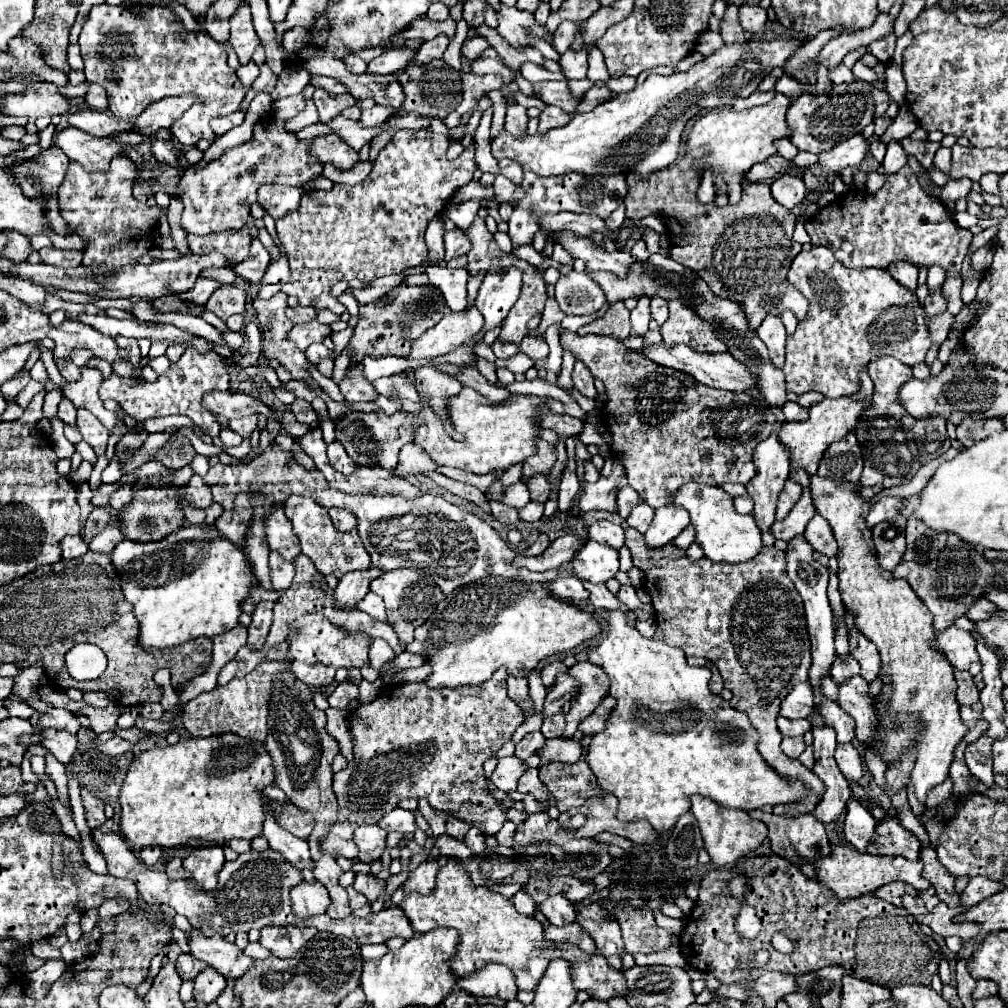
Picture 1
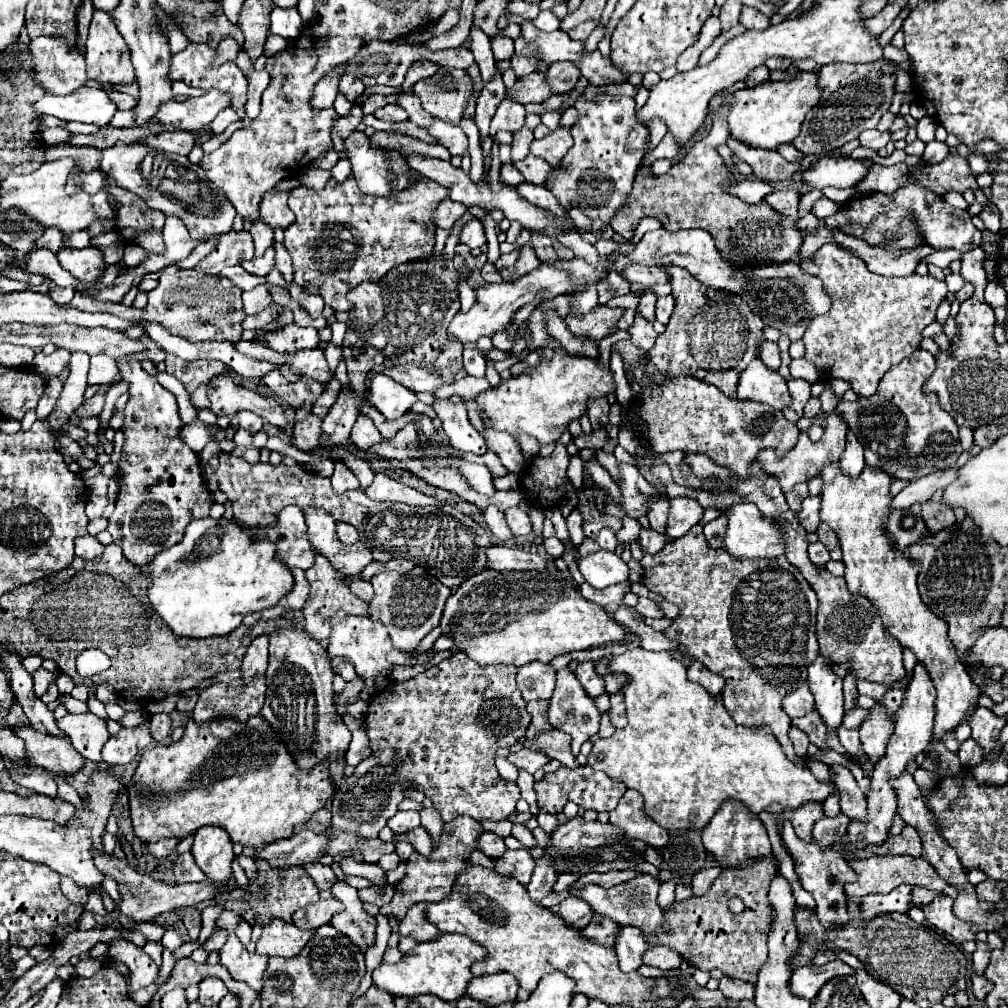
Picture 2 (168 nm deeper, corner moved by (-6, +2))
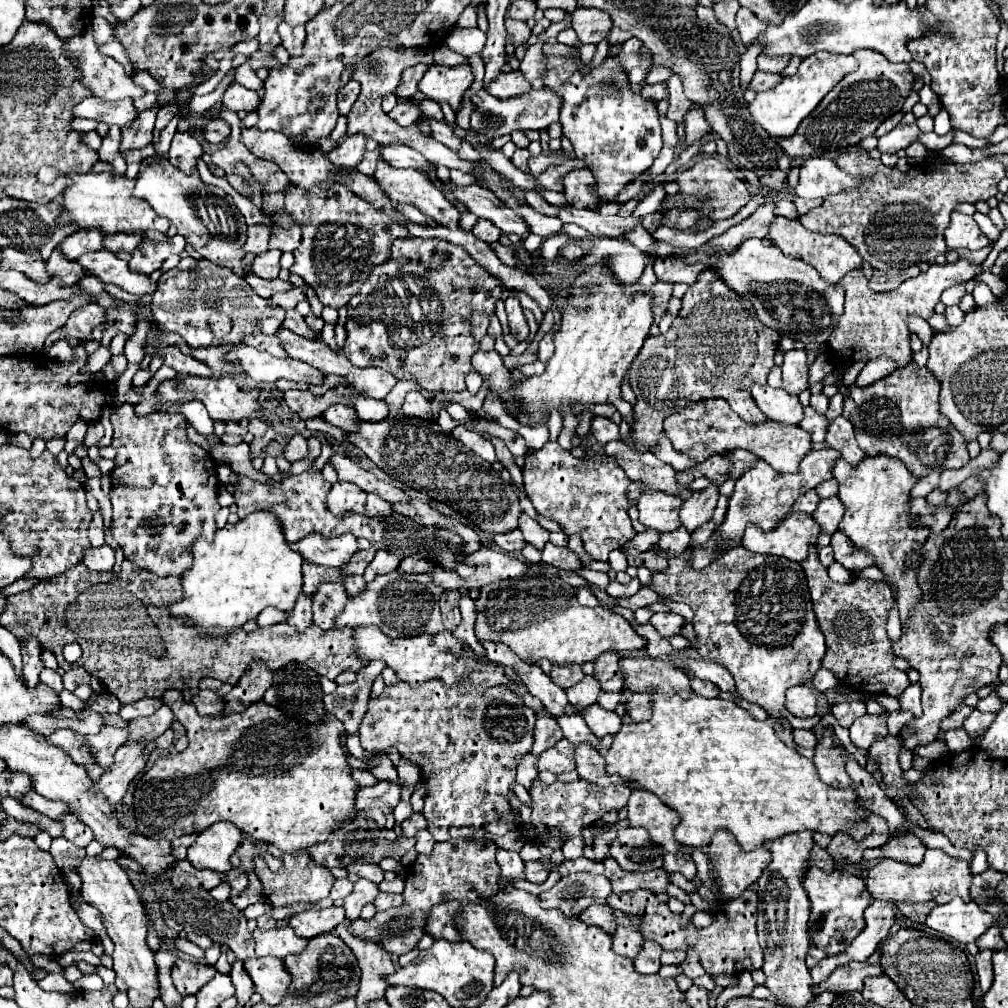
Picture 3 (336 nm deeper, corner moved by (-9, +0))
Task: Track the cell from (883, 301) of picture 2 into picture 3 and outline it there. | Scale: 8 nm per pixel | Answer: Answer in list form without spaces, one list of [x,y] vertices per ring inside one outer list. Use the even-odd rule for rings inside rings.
[[[960,258],[956,262],[946,262],[946,264],[932,264],[926,272],[918,274],[916,278],[904,280],[894,292],[888,294],[876,294],[868,288],[868,278],[862,274],[862,270],[852,270],[848,272],[838,284],[846,290],[846,304],[844,304],[844,314],[838,322],[838,328],[832,332],[830,340],[834,342],[832,346],[852,346],[856,358],[878,358],[878,356],[888,356],[898,362],[900,368],[904,368],[912,360],[912,350],[910,350],[910,332],[906,328],[906,318],[910,314],[920,316],[920,318],[930,318],[934,314],[934,306],[940,302],[940,294],[956,284],[966,284],[972,280],[976,274],[982,272],[980,264],[970,262],[968,258]]]

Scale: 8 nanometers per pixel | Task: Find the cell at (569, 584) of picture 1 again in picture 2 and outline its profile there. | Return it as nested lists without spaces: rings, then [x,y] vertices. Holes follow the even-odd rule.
[[[583,582],[579,586],[579,592],[583,598],[603,606],[603,608],[611,608],[611,606],[617,606],[621,604],[625,592],[629,592],[629,582],[623,582],[623,584],[615,584],[615,586],[607,586],[603,590],[597,590],[593,586],[589,586],[587,582]]]

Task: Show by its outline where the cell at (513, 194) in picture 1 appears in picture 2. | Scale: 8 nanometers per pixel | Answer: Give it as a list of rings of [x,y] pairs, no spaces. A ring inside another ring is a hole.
[[[523,182],[523,184],[517,186],[517,190],[519,190],[519,194],[521,194],[525,200],[529,200],[531,204],[537,204],[537,206],[541,206],[541,208],[549,208],[549,210],[551,210],[553,214],[557,214],[557,216],[565,216],[565,214],[567,214],[567,210],[565,210],[563,206],[559,206],[559,202],[557,202],[555,196],[551,194],[551,190],[547,190],[547,186],[535,186],[535,184]]]

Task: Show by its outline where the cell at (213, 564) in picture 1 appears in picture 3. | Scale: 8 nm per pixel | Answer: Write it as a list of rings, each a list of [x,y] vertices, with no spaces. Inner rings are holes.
[[[256,512],[242,518],[238,524],[226,524],[224,528],[216,530],[214,542],[198,538],[192,546],[192,552],[194,566],[182,576],[184,598],[170,606],[170,614],[194,620],[200,632],[212,630],[232,632],[236,628],[242,628],[250,618],[256,618],[268,606],[282,612],[290,612],[296,604],[296,598],[302,592],[302,556],[290,550],[278,516],[270,512]]]

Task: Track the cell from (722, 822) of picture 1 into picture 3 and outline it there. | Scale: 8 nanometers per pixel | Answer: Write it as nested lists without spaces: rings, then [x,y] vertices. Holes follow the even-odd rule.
[[[716,832],[712,844],[708,846],[710,872],[728,898],[738,898],[748,886],[752,886],[770,864],[770,852],[766,848],[756,848],[744,852],[738,842],[728,832]]]

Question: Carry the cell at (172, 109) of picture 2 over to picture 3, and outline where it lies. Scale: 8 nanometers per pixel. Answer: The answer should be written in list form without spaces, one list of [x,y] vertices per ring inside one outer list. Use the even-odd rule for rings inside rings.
[[[232,82],[228,86],[228,90],[224,92],[224,96],[222,96],[224,108],[228,108],[232,112],[240,112],[240,110],[252,112],[252,110],[258,110],[260,102],[262,100],[260,100],[260,96],[254,90],[248,90],[242,84],[238,84],[238,82]]]

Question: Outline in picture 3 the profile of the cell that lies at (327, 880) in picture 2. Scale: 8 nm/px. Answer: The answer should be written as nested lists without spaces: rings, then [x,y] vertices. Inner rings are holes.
[[[336,880],[336,884],[330,890],[330,898],[332,900],[338,900],[338,898],[344,900],[352,890],[354,890],[354,884],[350,880]]]

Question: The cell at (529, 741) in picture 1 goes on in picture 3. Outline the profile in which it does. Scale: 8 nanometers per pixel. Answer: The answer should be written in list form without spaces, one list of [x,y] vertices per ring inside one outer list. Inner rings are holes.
[[[580,744],[580,746],[576,746],[574,758],[576,758],[576,772],[580,774],[582,780],[588,780],[588,782],[598,784],[598,786],[626,784],[626,786],[630,786],[632,790],[638,790],[638,786],[636,786],[636,784],[630,784],[630,780],[622,780],[620,776],[610,776],[610,774],[606,772],[606,766],[604,766],[602,756],[600,756],[590,744]]]

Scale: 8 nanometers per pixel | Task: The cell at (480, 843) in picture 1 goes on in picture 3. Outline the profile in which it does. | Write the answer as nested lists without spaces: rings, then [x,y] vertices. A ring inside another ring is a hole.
[[[498,850],[496,854],[498,866],[500,866],[500,886],[510,888],[512,880],[526,880],[524,878],[524,862],[518,856],[518,852],[508,852],[508,850]]]

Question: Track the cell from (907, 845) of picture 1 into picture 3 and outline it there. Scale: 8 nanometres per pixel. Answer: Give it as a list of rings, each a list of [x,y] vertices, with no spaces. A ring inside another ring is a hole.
[[[908,832],[902,838],[890,838],[884,846],[880,848],[872,848],[864,852],[864,860],[882,860],[882,858],[894,858],[898,862],[906,862],[906,864],[918,864],[922,862],[926,852],[926,846],[922,844],[922,840]]]

